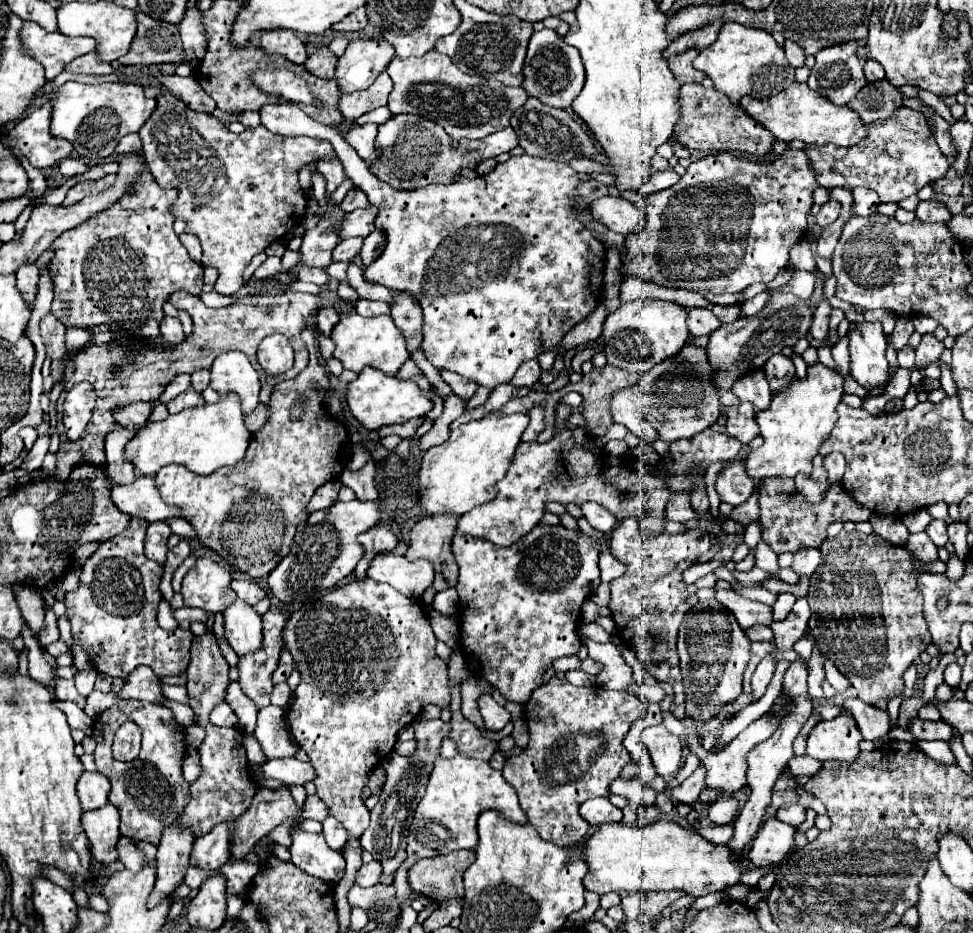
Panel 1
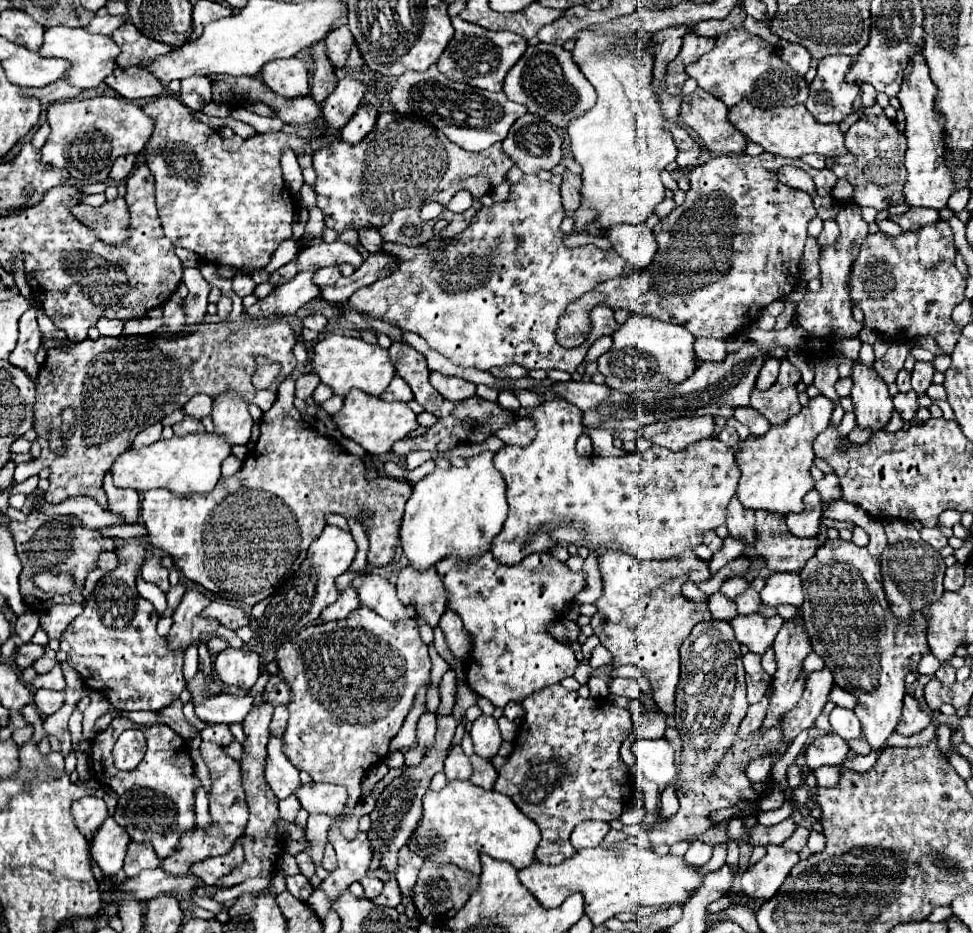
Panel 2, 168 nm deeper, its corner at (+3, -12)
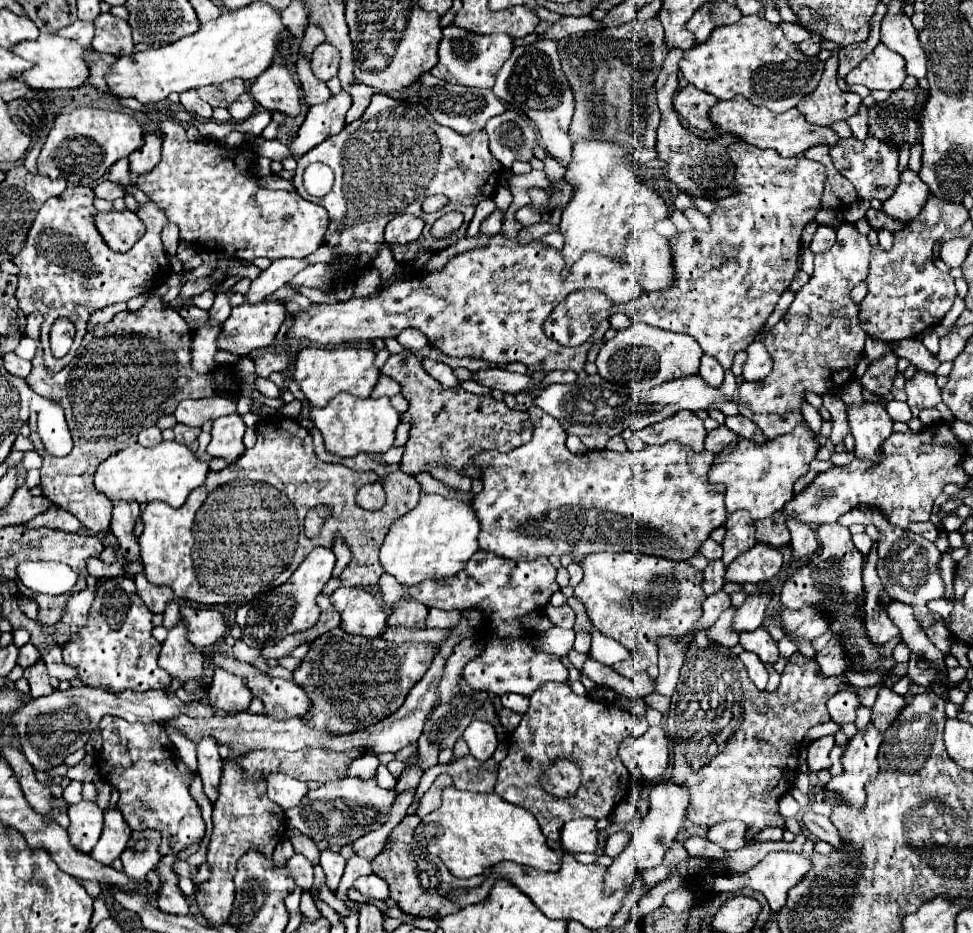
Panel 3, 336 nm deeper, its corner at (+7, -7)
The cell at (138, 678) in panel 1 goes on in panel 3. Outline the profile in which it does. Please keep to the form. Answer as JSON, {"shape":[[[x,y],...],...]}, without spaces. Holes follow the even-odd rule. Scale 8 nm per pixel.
{"shape":[[[201,737],[195,747],[197,747],[197,761],[199,761],[197,773],[203,779],[205,795],[209,797],[209,801],[215,801],[221,771],[223,771],[223,767],[221,767],[223,761],[217,751],[217,741],[213,737]]]}

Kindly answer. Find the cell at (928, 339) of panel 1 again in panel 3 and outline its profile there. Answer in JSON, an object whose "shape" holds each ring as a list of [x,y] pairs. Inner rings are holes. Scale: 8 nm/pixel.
{"shape":[[[917,371],[907,379],[905,393],[911,407],[935,407],[941,401],[941,389],[935,383],[935,375],[925,371]]]}

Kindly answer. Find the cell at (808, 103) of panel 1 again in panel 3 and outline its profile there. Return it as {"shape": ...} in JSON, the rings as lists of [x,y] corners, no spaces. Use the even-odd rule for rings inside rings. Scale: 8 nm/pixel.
{"shape":[[[733,97],[729,101],[719,101],[709,111],[709,115],[711,115],[711,121],[721,129],[721,133],[735,133],[745,143],[755,145],[759,149],[775,149],[783,157],[795,157],[815,145],[829,145],[831,147],[839,141],[837,133],[831,127],[811,125],[795,107],[779,115],[779,113],[767,111],[765,107],[757,107],[757,105],[749,103],[745,97]]]}

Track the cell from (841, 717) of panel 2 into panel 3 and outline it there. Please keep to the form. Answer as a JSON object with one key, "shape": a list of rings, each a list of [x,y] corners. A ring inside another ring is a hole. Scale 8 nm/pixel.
{"shape":[[[843,691],[837,693],[835,697],[831,697],[827,701],[827,709],[831,715],[831,721],[835,721],[837,725],[845,725],[845,723],[855,723],[855,709],[859,705],[859,699],[855,693]]]}

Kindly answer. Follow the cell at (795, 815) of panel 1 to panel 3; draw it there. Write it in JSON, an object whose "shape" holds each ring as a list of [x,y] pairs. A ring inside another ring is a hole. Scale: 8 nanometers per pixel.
{"shape":[[[723,821],[723,823],[717,823],[715,827],[709,829],[707,839],[717,843],[719,847],[723,847],[727,851],[741,849],[747,843],[747,825],[743,825],[743,821]]]}

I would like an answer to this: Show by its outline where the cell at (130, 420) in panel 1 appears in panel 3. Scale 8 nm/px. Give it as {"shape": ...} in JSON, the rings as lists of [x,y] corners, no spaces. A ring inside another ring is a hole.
{"shape":[[[151,425],[151,427],[147,427],[147,429],[143,429],[141,433],[139,433],[139,443],[143,445],[143,447],[153,447],[153,445],[157,445],[157,443],[161,443],[163,439],[161,439],[161,429],[157,427],[157,425]]]}

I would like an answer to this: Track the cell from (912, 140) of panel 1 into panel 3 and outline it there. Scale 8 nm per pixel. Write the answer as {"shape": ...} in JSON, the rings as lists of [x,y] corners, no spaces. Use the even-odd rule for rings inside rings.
{"shape":[[[867,135],[863,141],[859,141],[857,137],[839,139],[833,147],[829,147],[829,155],[835,169],[853,183],[861,199],[885,201],[899,185],[899,149],[895,149],[895,145],[887,145],[887,141],[879,141],[871,135]]]}

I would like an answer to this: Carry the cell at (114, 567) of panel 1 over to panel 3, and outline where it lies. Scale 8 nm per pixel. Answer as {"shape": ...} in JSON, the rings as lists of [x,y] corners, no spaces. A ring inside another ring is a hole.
{"shape":[[[125,577],[125,589],[121,585],[121,579],[109,579],[99,585],[95,601],[91,605],[91,613],[87,617],[87,625],[79,627],[79,631],[73,633],[73,639],[63,647],[63,663],[71,665],[83,683],[99,689],[109,689],[109,693],[119,693],[127,689],[169,689],[171,675],[157,665],[161,643],[151,635],[153,613],[141,603],[141,597],[135,589],[135,581],[131,577]]]}

